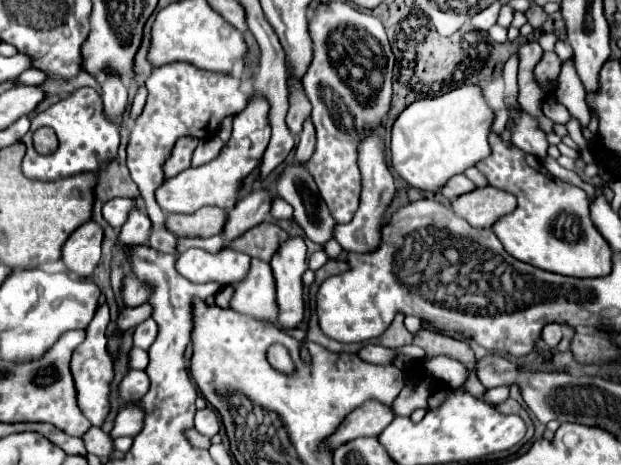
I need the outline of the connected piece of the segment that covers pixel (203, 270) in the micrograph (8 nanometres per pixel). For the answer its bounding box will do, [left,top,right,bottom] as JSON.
[178,242,250,286]

